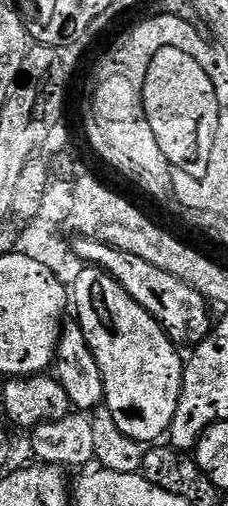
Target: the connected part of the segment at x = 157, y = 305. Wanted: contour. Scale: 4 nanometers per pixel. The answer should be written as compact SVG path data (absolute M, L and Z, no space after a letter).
M75 237L72 242L72 247L76 252L76 256L78 256L87 267L92 268L92 266L99 266L97 268L99 271L105 272L109 274L111 278L117 279L118 283L125 288L125 291L128 292L129 295L132 295L157 322L162 323L162 329L165 330L171 338L175 340L181 340L181 338L183 338L186 342L197 344L201 342L203 338L211 336L212 320L210 322L210 310L206 307L206 305L208 305L208 299L197 287L190 286L189 283L184 280L172 276L160 268L156 268L156 264L148 264L148 260L140 260L140 256L132 256L128 252L120 252L116 248L112 248L108 244L104 244L95 238Z

